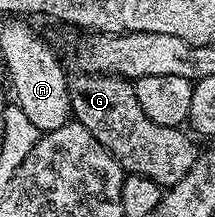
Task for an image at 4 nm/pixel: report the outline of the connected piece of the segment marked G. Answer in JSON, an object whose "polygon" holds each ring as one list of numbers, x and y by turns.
{"polygon":[[88,73,69,84,72,118,82,123,119,161,126,173,151,177,163,189,171,189,197,164,199,147,193,144,192,134,184,135,181,127,155,125,139,105,133,83,119,75]]}

